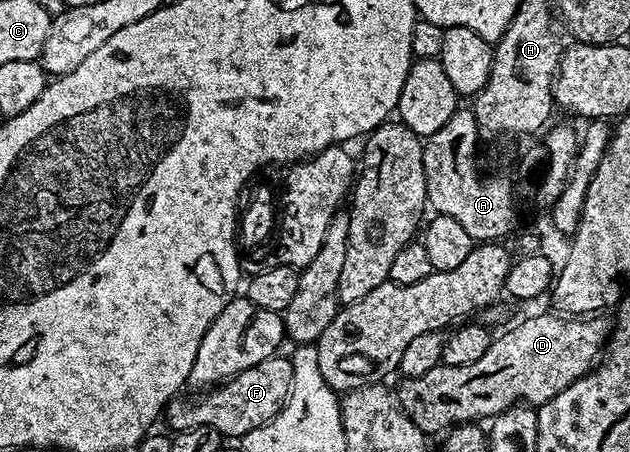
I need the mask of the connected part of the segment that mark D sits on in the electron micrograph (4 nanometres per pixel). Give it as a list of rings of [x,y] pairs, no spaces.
[[[546,312],[535,313],[500,337],[498,334],[489,351],[477,363],[469,363],[469,367],[441,363],[433,371],[425,371],[425,375],[403,377],[397,396],[405,415],[424,435],[442,434],[456,425],[486,422],[520,402],[538,407],[561,395],[565,387],[595,368],[611,336],[613,321],[607,315],[569,317]]]

